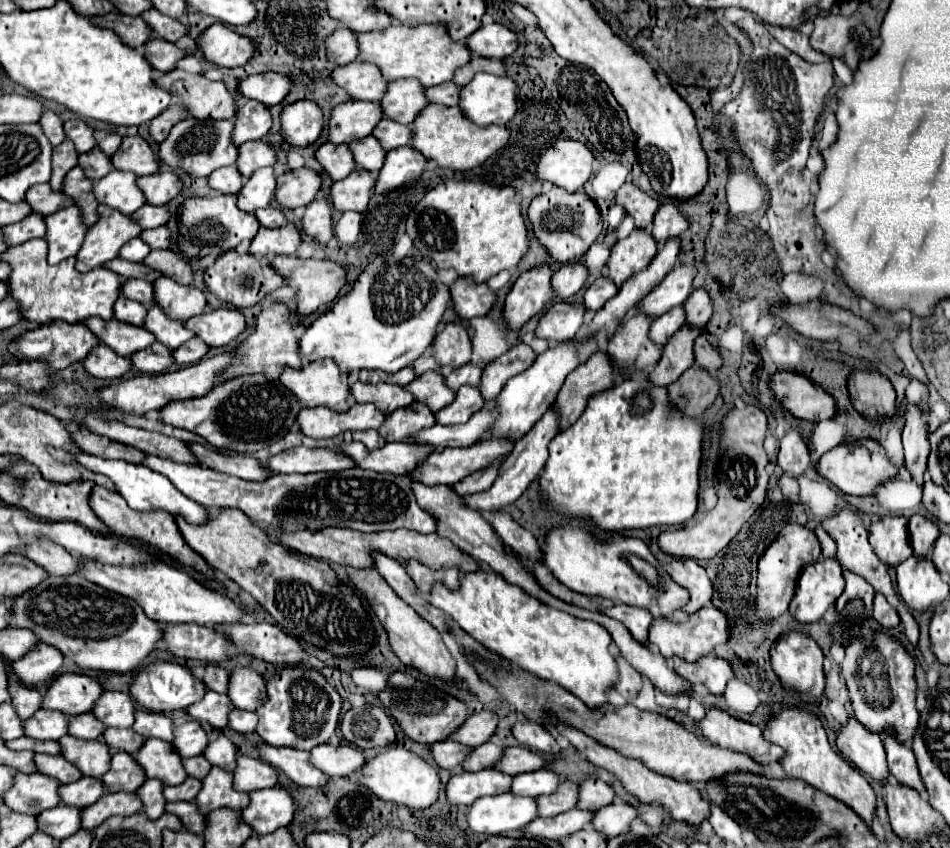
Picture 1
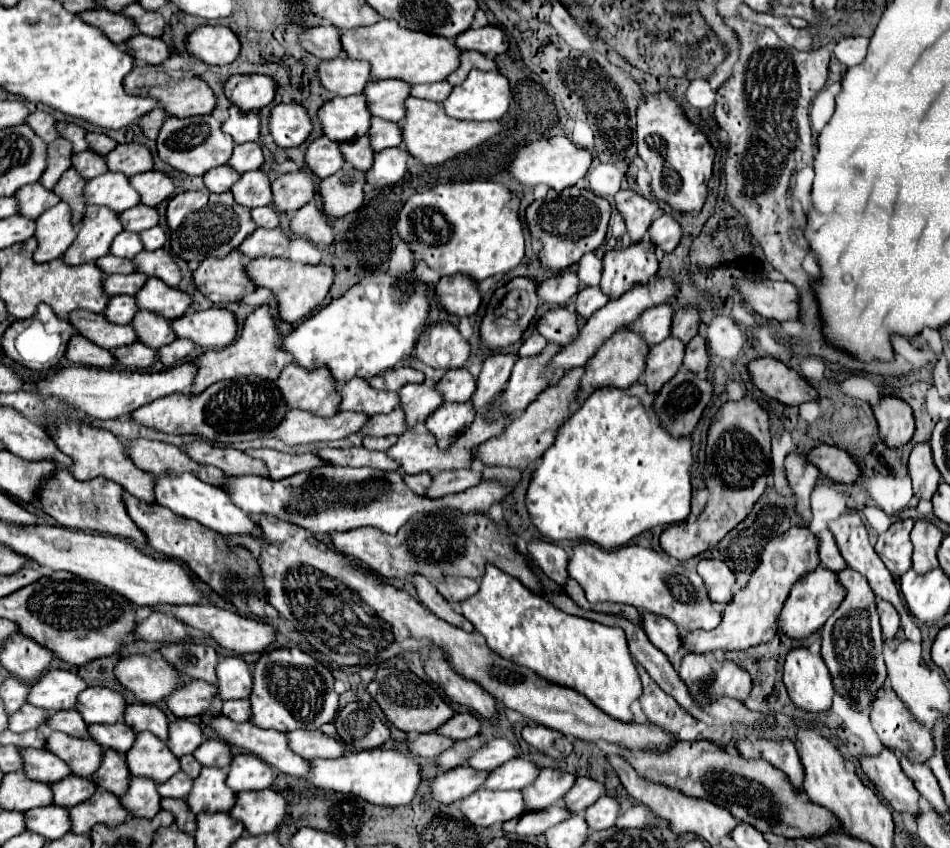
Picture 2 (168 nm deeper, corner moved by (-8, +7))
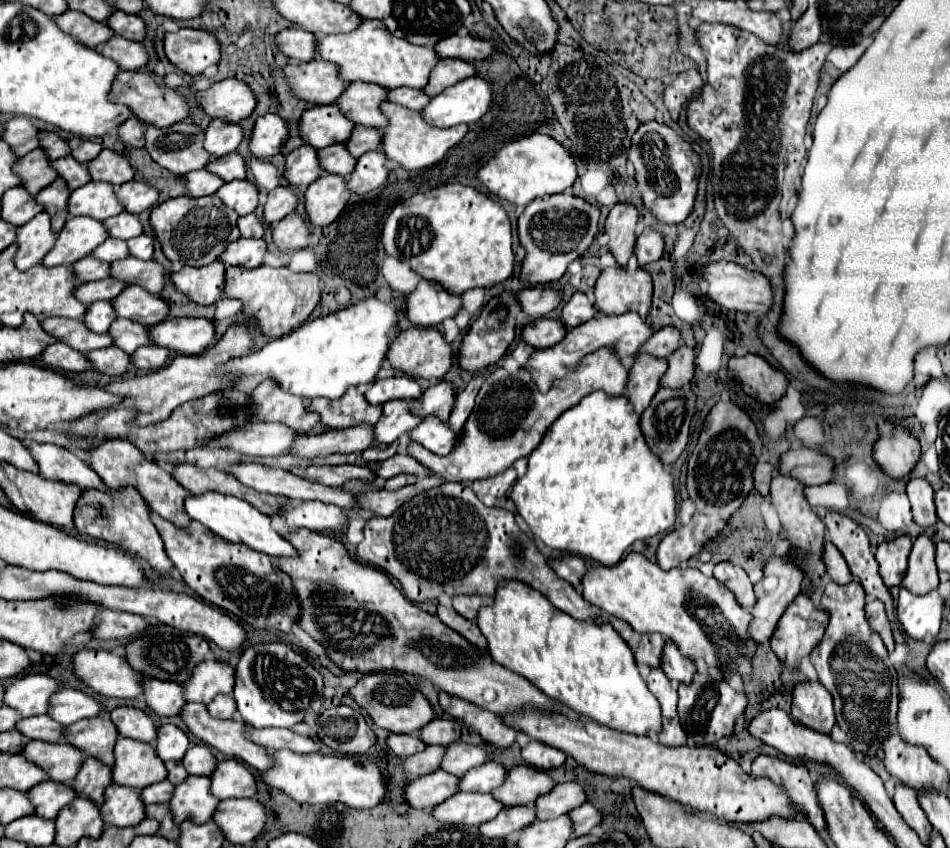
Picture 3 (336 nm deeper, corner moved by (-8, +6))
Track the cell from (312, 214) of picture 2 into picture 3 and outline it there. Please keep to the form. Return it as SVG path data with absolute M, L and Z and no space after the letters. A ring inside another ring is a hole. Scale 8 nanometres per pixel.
M288 214L284 220L280 220L272 228L272 238L274 238L274 244L280 252L306 248L308 234L310 234L308 222L304 218L300 218L298 214Z

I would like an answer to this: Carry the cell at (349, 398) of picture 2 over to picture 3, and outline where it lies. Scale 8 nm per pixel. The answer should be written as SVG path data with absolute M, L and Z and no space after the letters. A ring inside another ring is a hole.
M348 388L340 400L312 400L308 404L308 412L316 412L322 426L342 430L356 424L376 424L382 416L382 406L368 404L368 400L356 388Z

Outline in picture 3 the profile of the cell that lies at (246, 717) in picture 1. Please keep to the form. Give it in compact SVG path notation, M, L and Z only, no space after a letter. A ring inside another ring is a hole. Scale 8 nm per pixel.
M220 694L208 704L208 712L210 716L216 716L216 718L232 718L236 714L236 702L232 700L232 696Z

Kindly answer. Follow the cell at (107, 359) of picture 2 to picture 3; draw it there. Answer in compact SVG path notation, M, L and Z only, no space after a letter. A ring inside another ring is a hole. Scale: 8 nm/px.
M62 342L48 346L40 354L40 360L50 370L58 370L58 372L82 372L90 368L90 362L82 352L76 352L68 344L62 344Z

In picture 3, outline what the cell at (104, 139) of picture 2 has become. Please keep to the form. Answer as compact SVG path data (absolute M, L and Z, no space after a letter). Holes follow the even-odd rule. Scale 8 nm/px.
M72 138L72 140L68 140L68 146L72 150L70 152L72 158L74 160L80 160L82 164L94 160L100 154L100 150L102 150L100 144L92 142L92 140L84 140L84 138Z

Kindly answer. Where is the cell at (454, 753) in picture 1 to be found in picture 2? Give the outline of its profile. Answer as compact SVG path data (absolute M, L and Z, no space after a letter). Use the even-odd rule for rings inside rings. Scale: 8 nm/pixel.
M426 733L426 735L418 735L416 741L410 743L410 749L426 759L436 759L440 757L440 753L448 751L448 747L452 747L454 739L446 739L444 735L438 733Z

